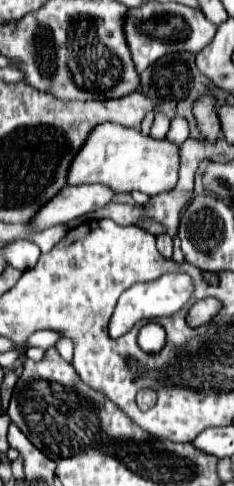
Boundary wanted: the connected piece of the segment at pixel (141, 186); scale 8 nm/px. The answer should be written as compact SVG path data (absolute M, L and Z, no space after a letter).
M99 124L97 130L91 132L85 146L73 158L69 168L69 184L95 184L101 182L111 186L117 192L145 192L149 196L157 196L169 192L177 184L179 174L179 146L169 140L155 140L151 136L143 136L135 128L125 128L119 124Z

